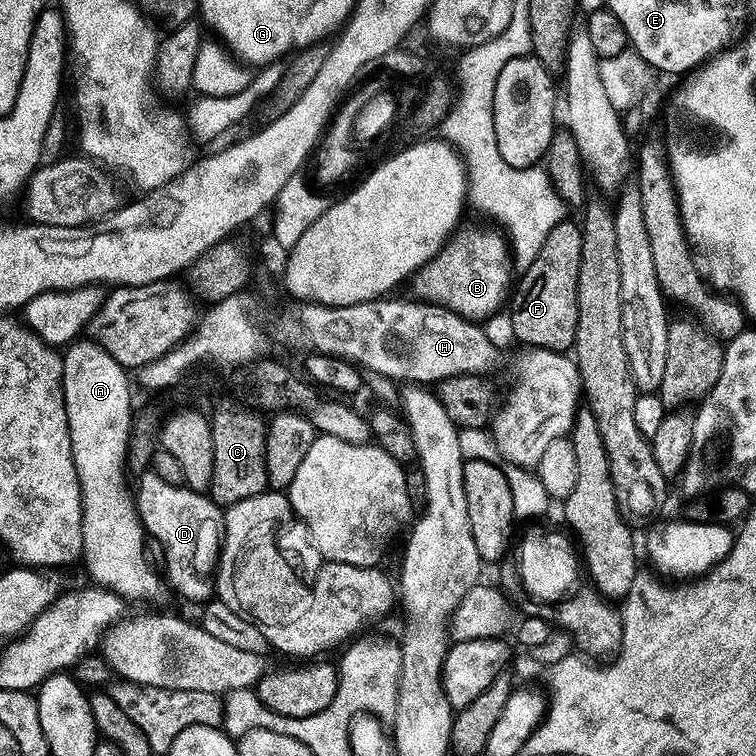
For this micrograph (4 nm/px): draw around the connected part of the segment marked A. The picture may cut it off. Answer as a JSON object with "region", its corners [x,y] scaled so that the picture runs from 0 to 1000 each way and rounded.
{"region":[[[106,447],[89,456],[85,474],[85,541],[93,569],[95,604],[101,626],[106,634],[106,668],[108,669],[108,706],[111,708],[111,734],[108,746],[116,750],[131,776],[153,784],[165,795],[206,794],[220,780],[213,758],[196,747],[190,737],[190,693],[180,673],[176,647],[169,646],[167,628],[168,582],[173,571],[177,538],[175,540],[175,513],[169,509],[171,493],[135,458],[120,447]]]}

